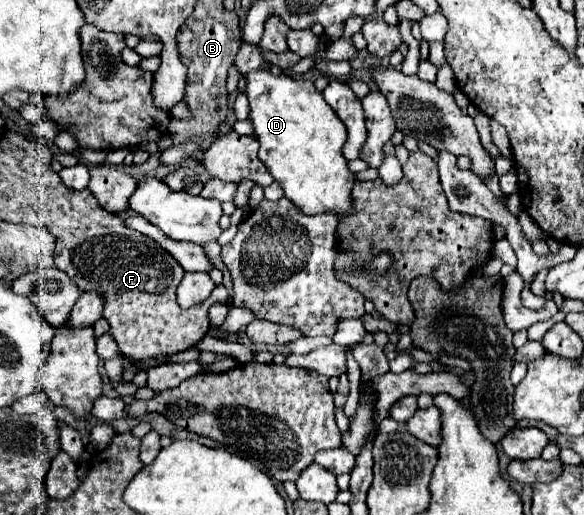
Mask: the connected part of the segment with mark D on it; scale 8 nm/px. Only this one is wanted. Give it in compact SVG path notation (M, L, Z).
M265 69L247 73L247 99L249 99L249 119L255 125L255 137L259 139L259 157L281 183L285 197L303 213L303 215L319 215L319 213L335 213L339 219L353 215L353 187L357 185L355 173L347 167L347 159L343 157L343 145L347 139L345 125L335 115L335 111L325 103L323 95L315 89L311 79L289 77L289 75L273 75Z

